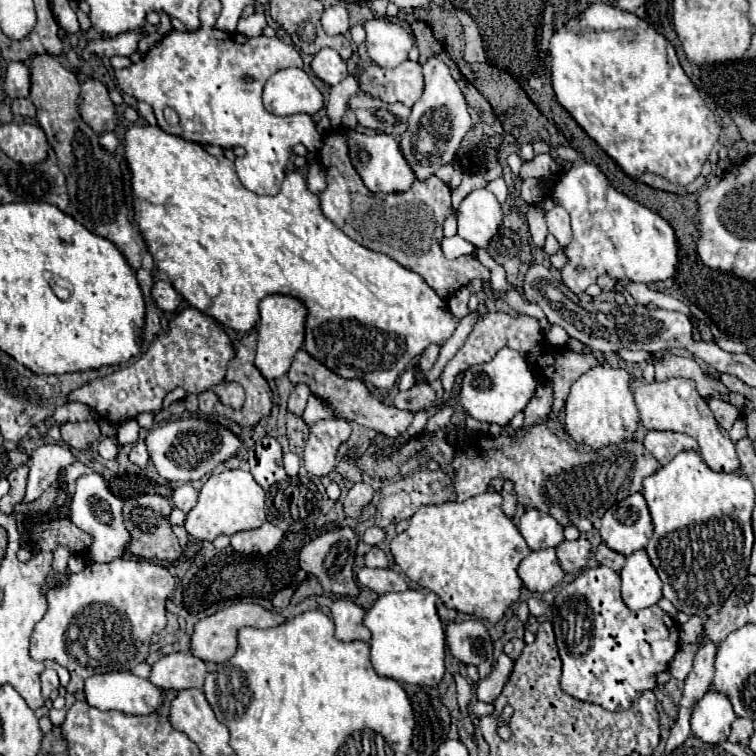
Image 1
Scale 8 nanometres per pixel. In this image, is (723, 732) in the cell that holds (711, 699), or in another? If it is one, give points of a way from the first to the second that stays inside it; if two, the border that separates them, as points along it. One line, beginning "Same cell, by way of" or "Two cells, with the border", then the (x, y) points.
Same cell, by way of (716, 716)

